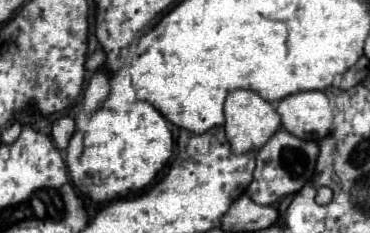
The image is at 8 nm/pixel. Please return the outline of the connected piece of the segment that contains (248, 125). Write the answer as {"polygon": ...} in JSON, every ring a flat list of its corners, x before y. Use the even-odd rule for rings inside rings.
{"polygon":[[235,90,227,96,225,102,225,134,229,138,231,150,235,154,245,154,251,150,259,150,281,126,281,118,275,112,273,104,263,100,253,90]]}

